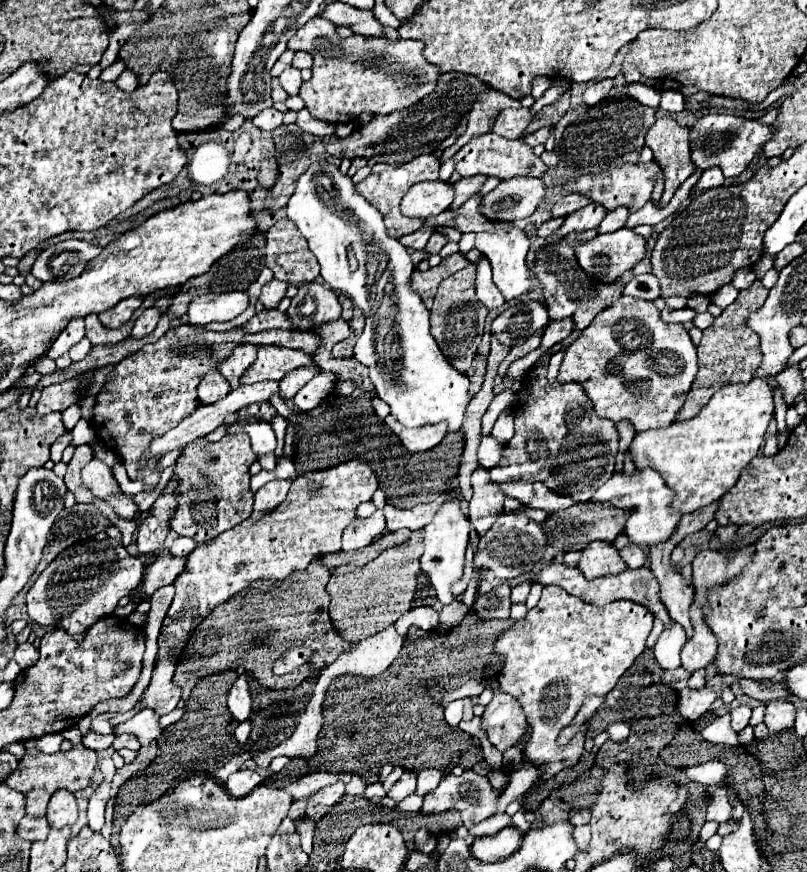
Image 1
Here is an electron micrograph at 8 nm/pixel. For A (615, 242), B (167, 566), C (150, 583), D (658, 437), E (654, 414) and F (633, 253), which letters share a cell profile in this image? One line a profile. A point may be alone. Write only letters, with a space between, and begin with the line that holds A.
A F
B C
D
E

